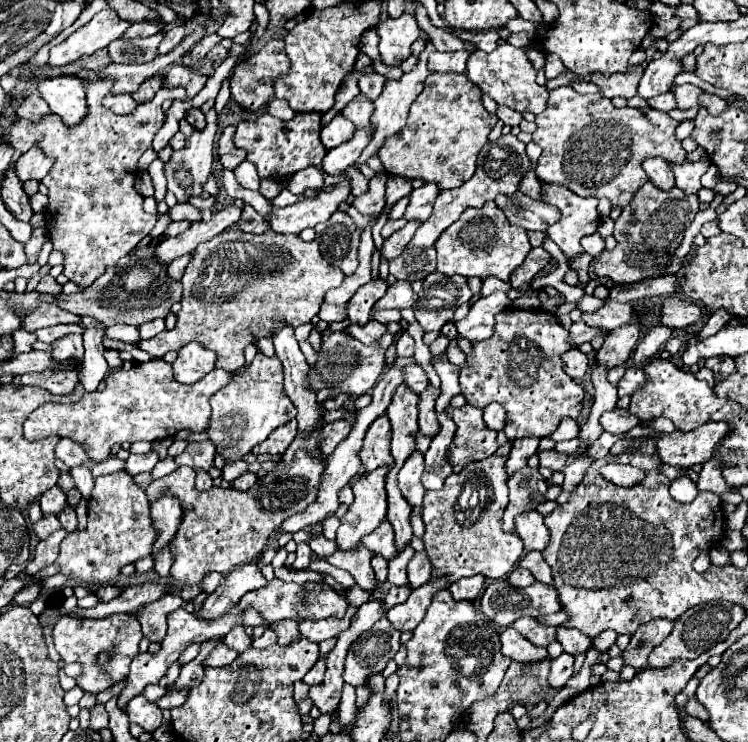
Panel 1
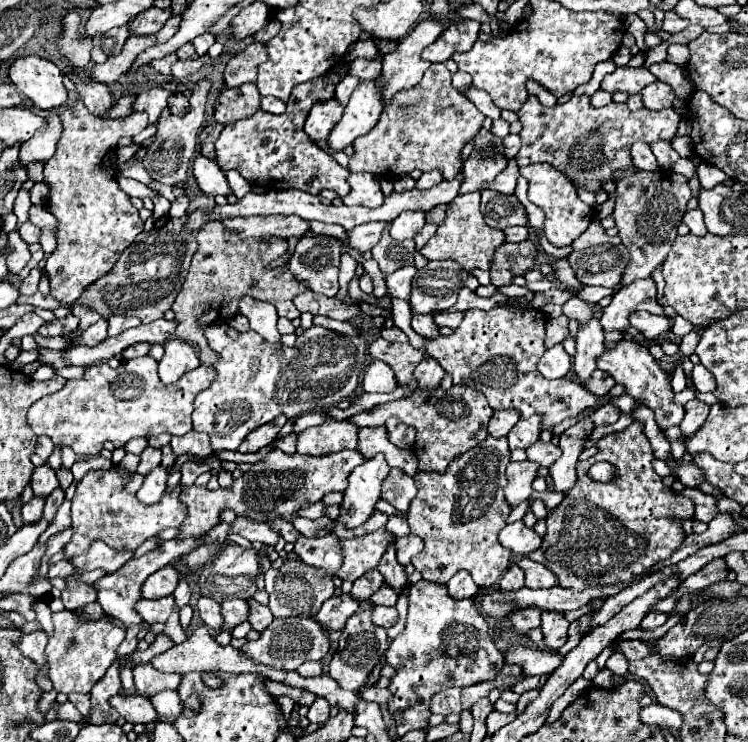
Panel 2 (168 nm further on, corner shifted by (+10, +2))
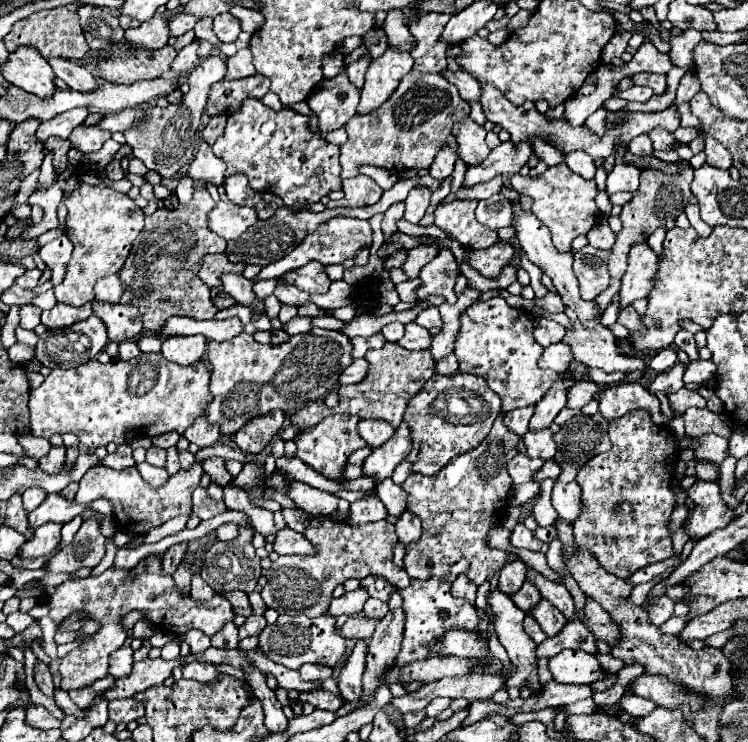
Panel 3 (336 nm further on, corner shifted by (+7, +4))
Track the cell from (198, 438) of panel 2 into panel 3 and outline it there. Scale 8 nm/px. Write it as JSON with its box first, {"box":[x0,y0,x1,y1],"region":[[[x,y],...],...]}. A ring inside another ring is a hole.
{"box":[184,415,220,447],"region":[[[202,415],[184,431],[184,437],[190,443],[196,443],[198,447],[210,447],[210,445],[214,445],[220,439],[220,431],[218,431],[216,425],[208,423],[204,419],[204,415]]]}

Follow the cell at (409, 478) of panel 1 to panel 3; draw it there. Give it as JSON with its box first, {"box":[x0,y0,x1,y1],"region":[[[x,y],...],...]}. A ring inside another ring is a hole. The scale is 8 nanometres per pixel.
{"box":[376,479,408,517],"region":[[[384,479],[376,487],[376,491],[378,491],[378,497],[386,505],[390,515],[400,517],[406,511],[406,497],[408,497],[408,493],[402,489],[402,485],[392,483],[392,479]]]}

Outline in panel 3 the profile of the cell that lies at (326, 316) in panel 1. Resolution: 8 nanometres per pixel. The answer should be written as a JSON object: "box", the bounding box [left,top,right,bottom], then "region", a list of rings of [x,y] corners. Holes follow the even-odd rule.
{"box":[274,285,310,305],"region":[[[278,285],[274,295],[288,305],[306,305],[310,303],[310,293],[304,293],[300,289],[296,289],[294,285]]]}

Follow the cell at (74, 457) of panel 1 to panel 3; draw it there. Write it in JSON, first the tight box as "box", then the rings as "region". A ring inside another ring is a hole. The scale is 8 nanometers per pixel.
{"box":[20,435,50,459],"region":[[[28,435],[28,437],[20,437],[20,445],[26,449],[26,455],[28,457],[34,457],[34,459],[42,459],[44,455],[48,455],[50,451],[50,441],[44,439],[44,437],[34,437],[34,435]]]}

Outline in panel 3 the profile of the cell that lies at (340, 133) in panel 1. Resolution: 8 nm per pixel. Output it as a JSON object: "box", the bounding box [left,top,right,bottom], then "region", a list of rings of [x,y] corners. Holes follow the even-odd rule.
{"box":[308,71,360,133],"region":[[[342,71],[332,79],[324,79],[322,87],[310,95],[308,105],[318,115],[320,131],[330,133],[348,123],[356,113],[358,101],[360,89],[356,89]]]}

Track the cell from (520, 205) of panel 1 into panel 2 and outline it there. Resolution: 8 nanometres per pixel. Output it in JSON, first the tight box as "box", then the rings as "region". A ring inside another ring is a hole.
{"box":[481,191,527,229],"region":[[[483,191],[481,213],[485,223],[495,229],[505,229],[511,225],[527,225],[525,207],[515,195],[503,195],[497,191]]]}

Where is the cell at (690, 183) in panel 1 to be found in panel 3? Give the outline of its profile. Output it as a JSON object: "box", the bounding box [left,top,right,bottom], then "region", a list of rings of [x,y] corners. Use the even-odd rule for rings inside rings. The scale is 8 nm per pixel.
{"box":[648,129,676,151],"region":[[[656,129],[656,131],[648,133],[648,137],[652,139],[656,151],[672,151],[672,145],[676,143],[674,135],[668,133],[668,131],[664,131],[664,129]]]}

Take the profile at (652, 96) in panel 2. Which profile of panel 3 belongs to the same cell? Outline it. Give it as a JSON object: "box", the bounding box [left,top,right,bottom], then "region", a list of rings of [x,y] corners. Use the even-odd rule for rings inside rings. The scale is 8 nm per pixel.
{"box":[618,85,654,103],"region":[[[634,85],[634,87],[630,87],[628,91],[620,91],[620,93],[618,93],[618,97],[622,97],[622,99],[638,101],[638,103],[646,103],[652,95],[654,95],[652,89],[648,89],[648,87],[640,87],[640,85]]]}

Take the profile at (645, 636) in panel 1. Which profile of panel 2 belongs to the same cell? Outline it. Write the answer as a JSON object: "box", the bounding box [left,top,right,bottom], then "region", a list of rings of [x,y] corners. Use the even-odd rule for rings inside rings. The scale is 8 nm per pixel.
{"box":[641,611,667,629],"region":[[[651,611],[643,621],[641,621],[641,629],[655,629],[659,625],[663,625],[667,621],[667,613],[661,611]]]}

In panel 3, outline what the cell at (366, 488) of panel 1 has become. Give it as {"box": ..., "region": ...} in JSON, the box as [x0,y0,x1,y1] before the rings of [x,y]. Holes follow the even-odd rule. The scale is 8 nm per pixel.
{"box":[364,423,412,483],"region":[[[402,423],[396,429],[396,433],[392,435],[392,439],[388,439],[382,447],[374,449],[366,457],[366,461],[364,461],[364,475],[366,477],[374,477],[376,483],[384,481],[386,477],[392,475],[394,467],[408,457],[410,449],[412,449],[410,429],[406,427],[406,423]]]}

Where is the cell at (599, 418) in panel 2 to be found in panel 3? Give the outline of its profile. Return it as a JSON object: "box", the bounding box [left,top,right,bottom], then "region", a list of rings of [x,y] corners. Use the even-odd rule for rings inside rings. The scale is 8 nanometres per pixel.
{"box":[600,383,670,425],"region":[[[618,383],[610,385],[600,393],[600,413],[612,421],[622,417],[628,411],[634,409],[646,409],[652,415],[652,421],[658,425],[668,425],[670,419],[666,419],[660,413],[660,403],[658,397],[652,395],[646,387],[640,383]]]}

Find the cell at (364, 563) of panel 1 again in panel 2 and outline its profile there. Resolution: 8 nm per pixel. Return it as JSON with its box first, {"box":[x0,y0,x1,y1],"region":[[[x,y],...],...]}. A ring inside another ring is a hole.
{"box":[293,533,341,571],"region":[[[335,533],[323,537],[299,537],[295,541],[293,553],[303,559],[307,565],[321,567],[327,571],[337,571],[341,567],[341,549]]]}

